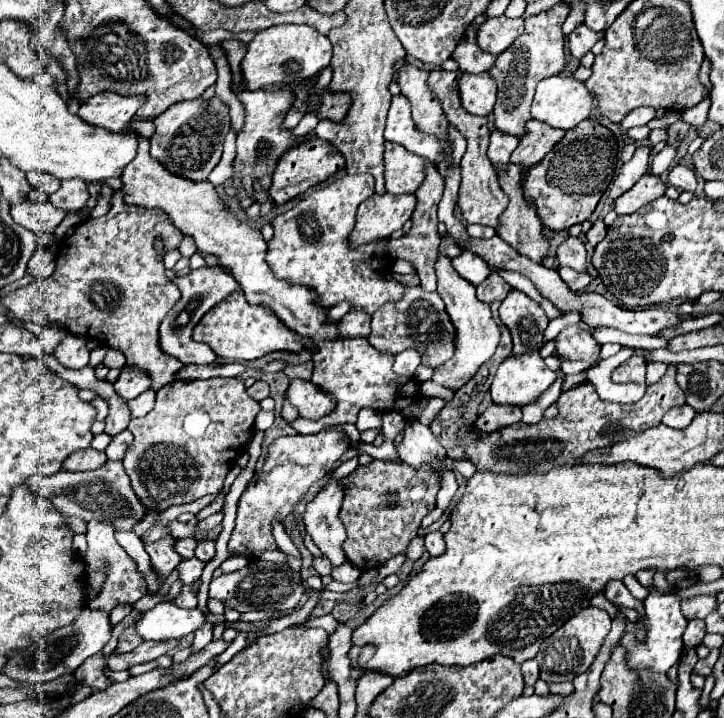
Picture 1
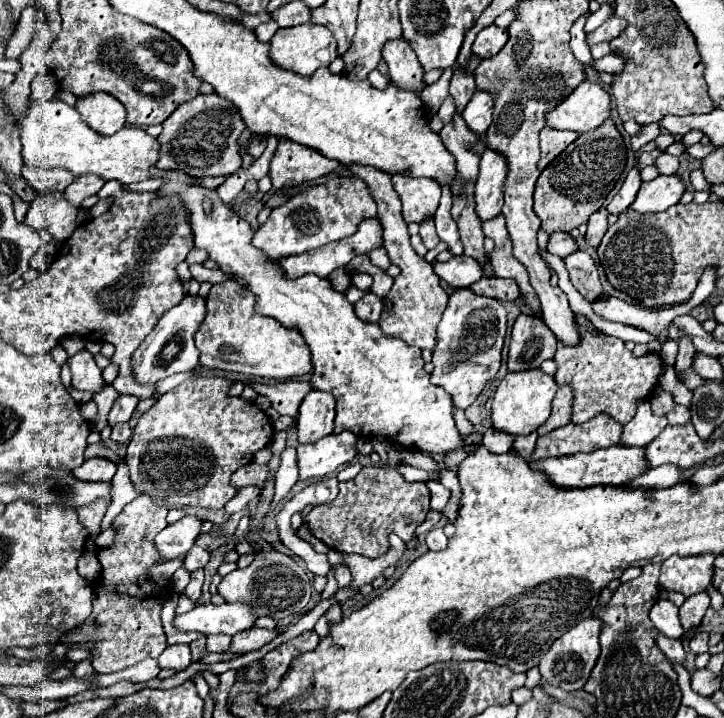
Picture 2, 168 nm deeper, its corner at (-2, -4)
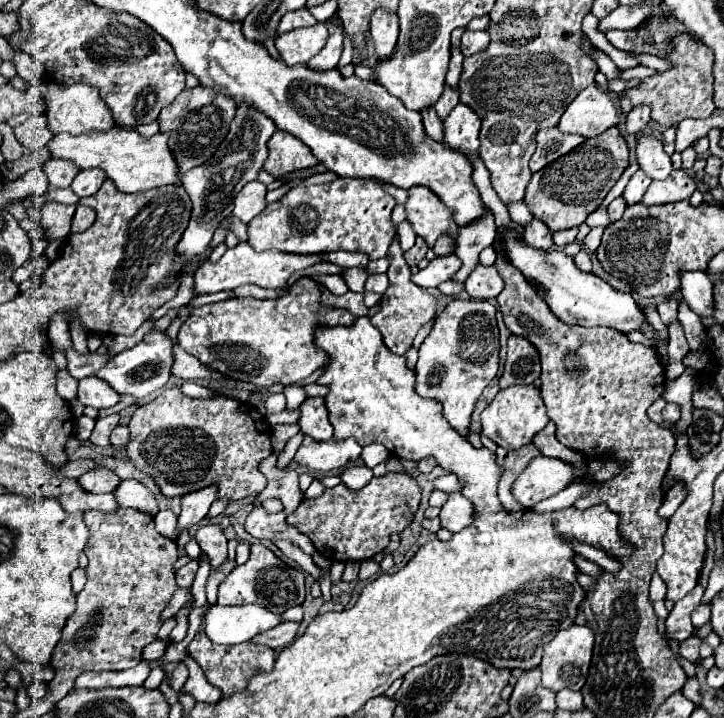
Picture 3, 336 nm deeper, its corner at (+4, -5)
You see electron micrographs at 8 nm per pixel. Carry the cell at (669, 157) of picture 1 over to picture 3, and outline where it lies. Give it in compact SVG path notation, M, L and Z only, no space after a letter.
M638 170L638 172L630 178L630 182L628 182L626 190L624 190L626 202L628 202L628 204L638 204L638 202L642 200L642 196L644 196L646 188L650 186L650 182L652 182L652 180L650 180L642 170Z

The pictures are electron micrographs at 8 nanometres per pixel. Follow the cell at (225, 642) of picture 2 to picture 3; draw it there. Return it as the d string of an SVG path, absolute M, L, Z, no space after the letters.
M202 630L196 632L196 638L190 642L188 652L198 662L198 666L206 674L206 678L214 686L218 686L226 696L246 690L246 684L250 684L252 676L270 672L272 666L274 666L274 652L272 652L272 648L266 648L262 644L252 644L252 642L246 642L246 644L240 644L240 646L214 644L214 642L210 642L210 638Z

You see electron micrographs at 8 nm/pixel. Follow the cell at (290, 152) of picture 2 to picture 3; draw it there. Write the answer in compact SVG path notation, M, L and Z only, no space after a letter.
M276 130L274 136L268 142L268 158L264 162L264 170L272 174L274 178L282 178L286 174L314 168L318 160L310 152L308 146L304 146L298 138L284 134L282 130Z

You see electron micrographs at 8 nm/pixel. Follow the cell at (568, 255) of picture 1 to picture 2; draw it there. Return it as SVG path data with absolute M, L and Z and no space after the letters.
M552 233L548 239L548 251L564 259L564 257L572 255L574 251L578 251L578 245L568 233Z

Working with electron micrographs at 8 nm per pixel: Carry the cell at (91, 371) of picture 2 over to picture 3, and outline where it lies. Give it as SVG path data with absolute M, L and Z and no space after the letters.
M82 378L78 380L78 400L84 406L92 406L96 410L104 410L104 408L112 408L118 402L118 394L116 390L110 390L110 386L106 386L106 382L102 382L100 378Z

